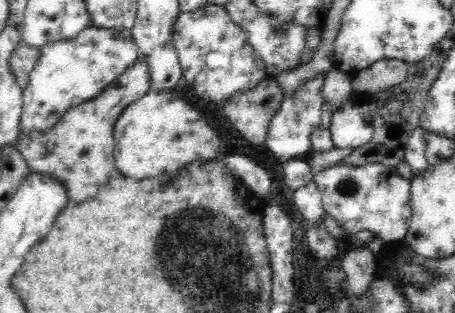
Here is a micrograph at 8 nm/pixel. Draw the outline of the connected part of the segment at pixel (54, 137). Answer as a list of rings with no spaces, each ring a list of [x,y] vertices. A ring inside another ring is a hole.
[[[139,55],[122,75],[119,75],[101,94],[67,110],[59,124],[45,134],[37,132],[21,135],[16,148],[26,160],[30,173],[47,174],[67,188],[67,200],[75,204],[94,199],[101,188],[107,187],[110,177],[117,171],[114,161],[115,138],[113,130],[121,112],[135,100],[143,98],[149,90],[149,67],[145,56]]]

